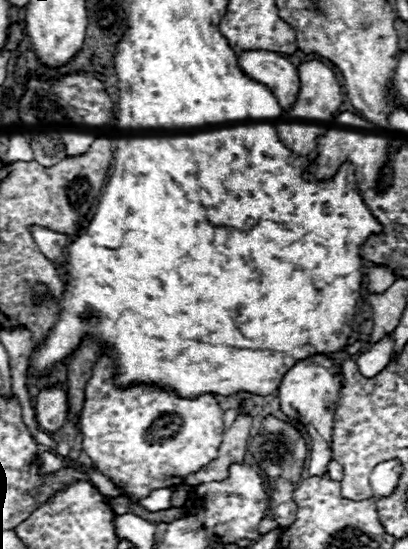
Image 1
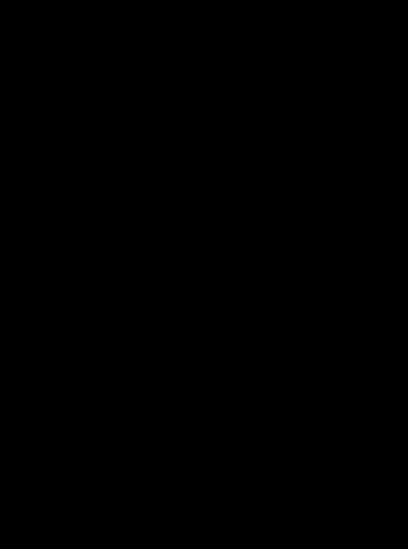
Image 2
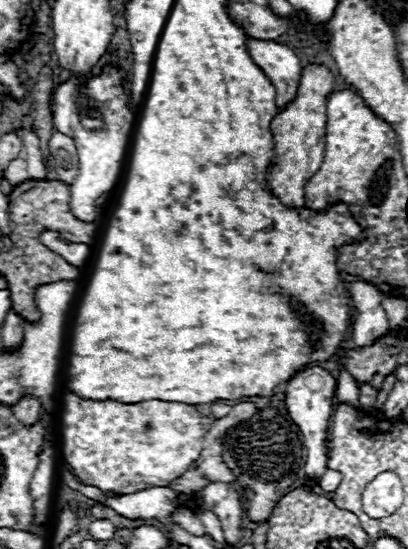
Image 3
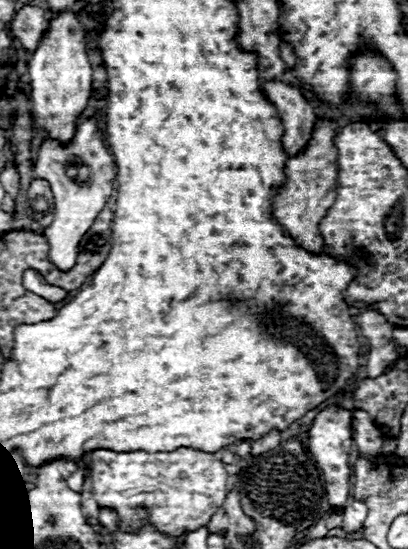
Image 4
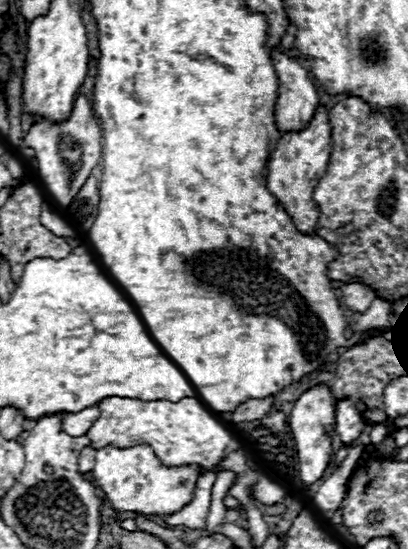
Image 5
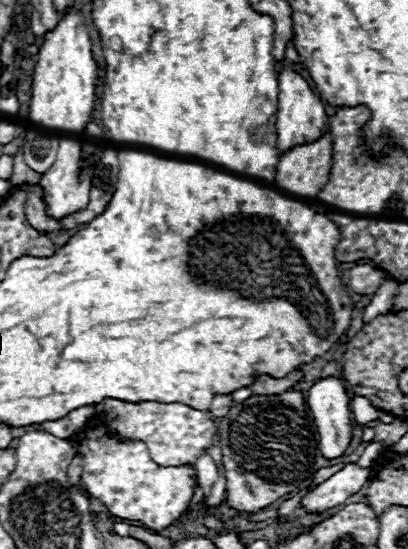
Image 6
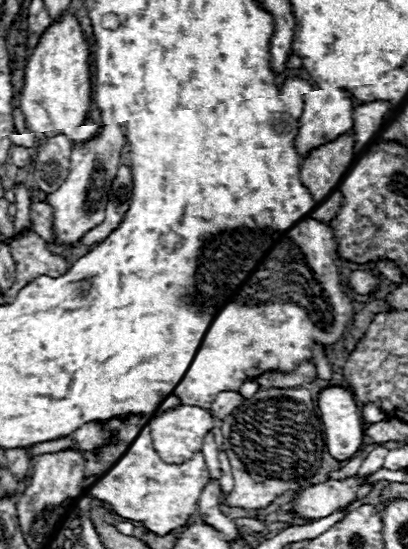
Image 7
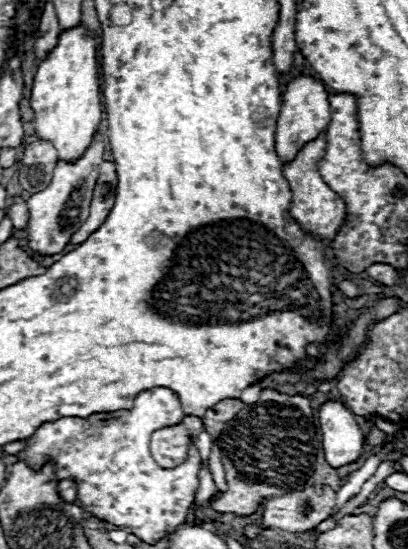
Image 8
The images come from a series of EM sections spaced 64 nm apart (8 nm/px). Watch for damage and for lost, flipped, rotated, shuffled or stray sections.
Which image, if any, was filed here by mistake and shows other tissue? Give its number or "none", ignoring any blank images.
none

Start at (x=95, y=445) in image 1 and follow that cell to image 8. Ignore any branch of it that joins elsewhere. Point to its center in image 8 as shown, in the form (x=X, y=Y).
(x=169, y=447)

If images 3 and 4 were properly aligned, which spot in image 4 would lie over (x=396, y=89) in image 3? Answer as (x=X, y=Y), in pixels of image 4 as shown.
(x=405, y=123)

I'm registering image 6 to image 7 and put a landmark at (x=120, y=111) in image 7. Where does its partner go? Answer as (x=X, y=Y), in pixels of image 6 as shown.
(x=124, y=128)

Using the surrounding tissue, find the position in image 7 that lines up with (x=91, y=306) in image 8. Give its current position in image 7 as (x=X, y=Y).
(x=108, y=308)

